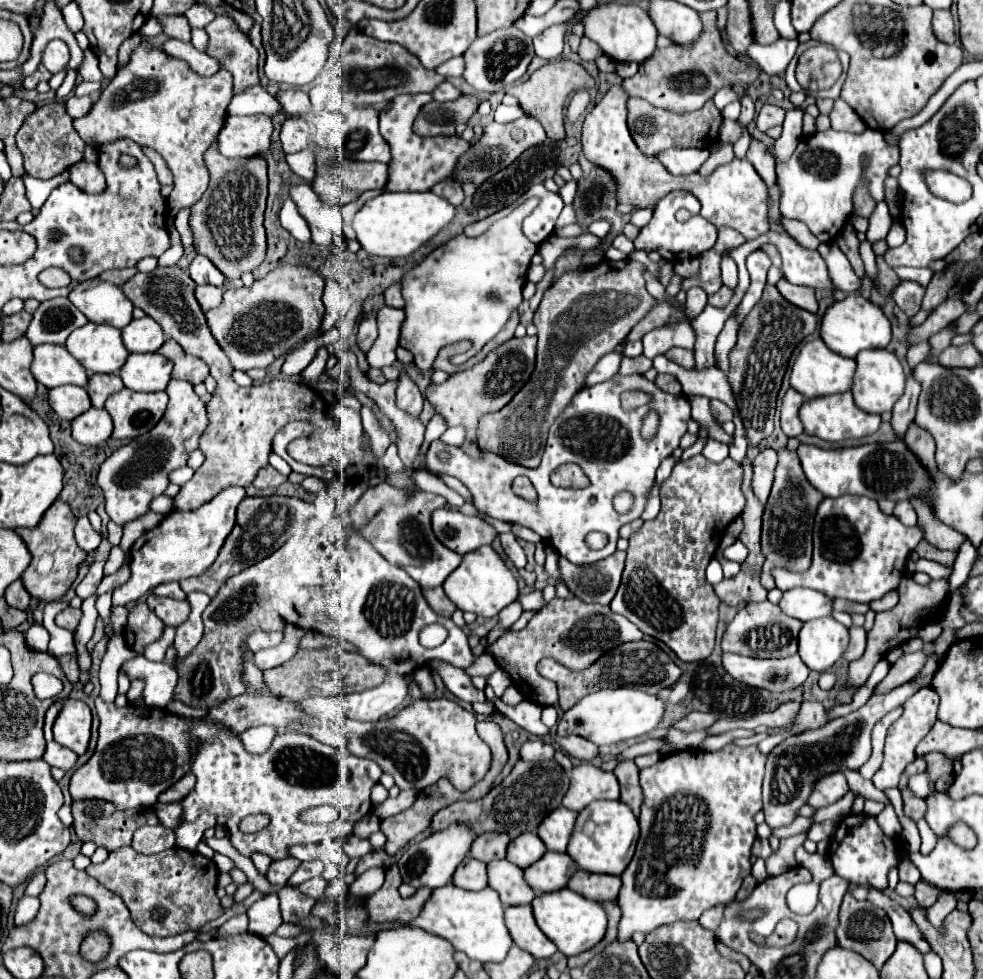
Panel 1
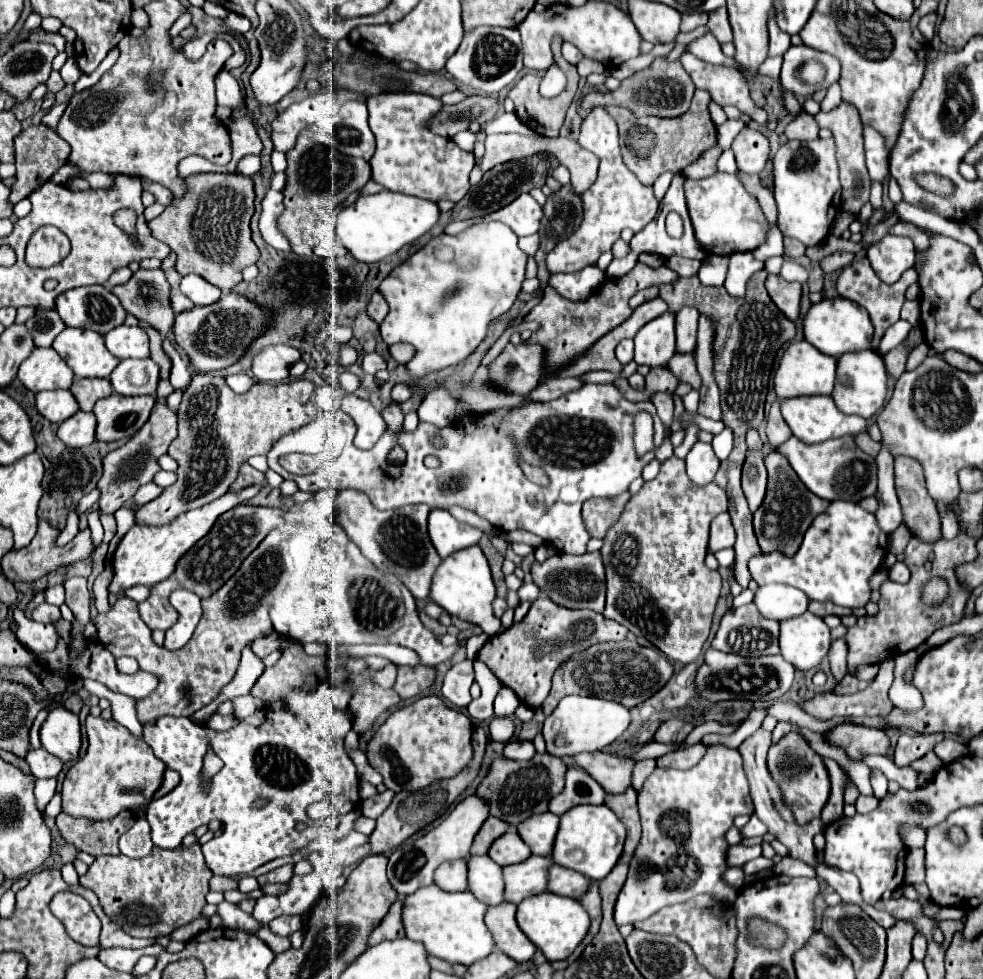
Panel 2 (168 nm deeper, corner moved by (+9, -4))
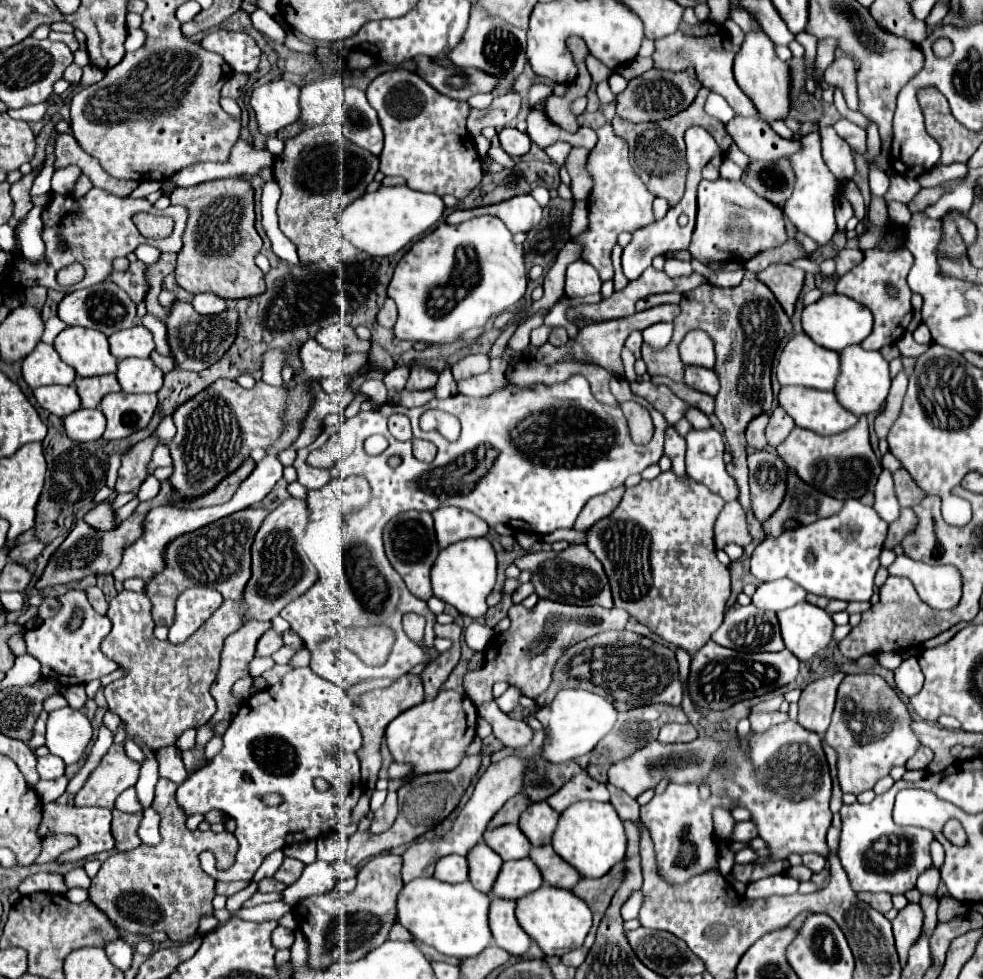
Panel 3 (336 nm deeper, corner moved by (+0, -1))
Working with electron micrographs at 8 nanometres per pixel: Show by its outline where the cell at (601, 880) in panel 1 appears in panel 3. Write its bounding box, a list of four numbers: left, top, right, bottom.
[528,845,580,889]

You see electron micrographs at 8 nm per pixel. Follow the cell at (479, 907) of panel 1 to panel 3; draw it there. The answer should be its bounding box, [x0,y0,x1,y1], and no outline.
[398,877,492,957]

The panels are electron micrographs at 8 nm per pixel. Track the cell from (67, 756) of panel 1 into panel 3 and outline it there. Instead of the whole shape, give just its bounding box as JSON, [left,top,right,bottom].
[36,755,64,779]

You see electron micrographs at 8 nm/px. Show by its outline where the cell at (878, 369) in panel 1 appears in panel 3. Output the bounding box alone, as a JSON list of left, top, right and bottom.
[834,345,890,417]

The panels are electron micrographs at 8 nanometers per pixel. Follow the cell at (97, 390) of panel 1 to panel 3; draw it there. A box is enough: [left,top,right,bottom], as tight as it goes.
[74,375,120,409]

